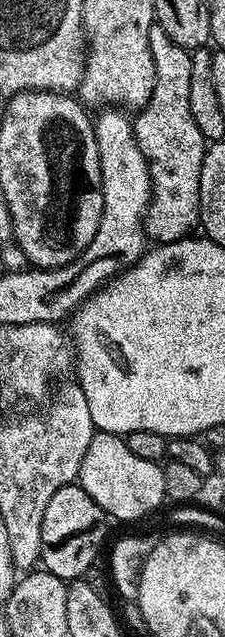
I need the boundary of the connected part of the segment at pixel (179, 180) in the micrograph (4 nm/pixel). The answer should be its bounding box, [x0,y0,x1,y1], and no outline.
[133,22,208,245]

